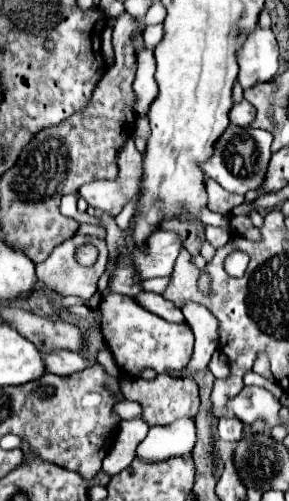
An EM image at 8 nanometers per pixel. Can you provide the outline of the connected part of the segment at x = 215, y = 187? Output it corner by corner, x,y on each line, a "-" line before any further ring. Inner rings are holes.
206,179
206,191
208,191
208,209
216,211
216,213
222,213
222,215
230,213
236,205
244,203
242,195
228,193
214,179

